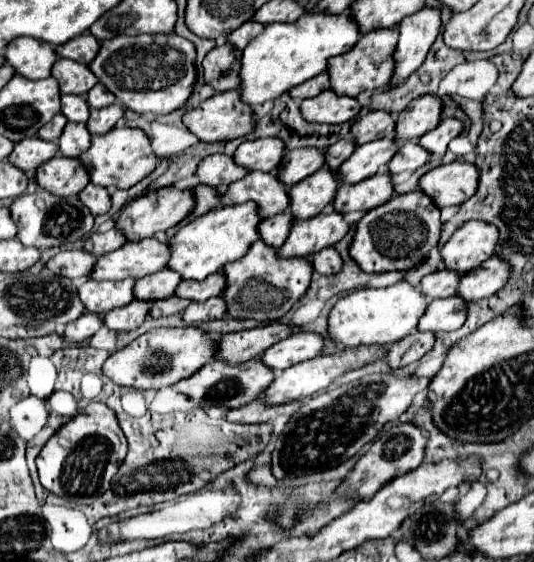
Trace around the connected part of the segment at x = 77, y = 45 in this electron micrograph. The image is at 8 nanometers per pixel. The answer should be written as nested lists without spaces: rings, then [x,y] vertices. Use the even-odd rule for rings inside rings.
[[[82,33],[82,35],[74,37],[72,41],[68,41],[64,45],[58,45],[56,55],[88,65],[96,57],[98,49],[100,49],[100,41],[92,33]]]

